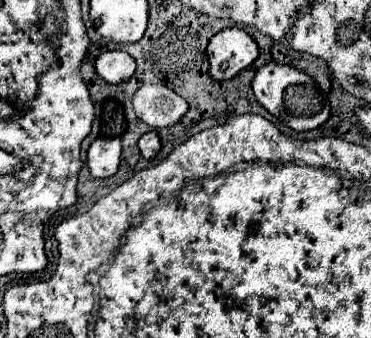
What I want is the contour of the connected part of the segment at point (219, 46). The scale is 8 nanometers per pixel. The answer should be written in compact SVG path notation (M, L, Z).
M226 28L214 34L206 52L210 60L210 76L216 80L234 78L260 54L256 40L242 28Z

